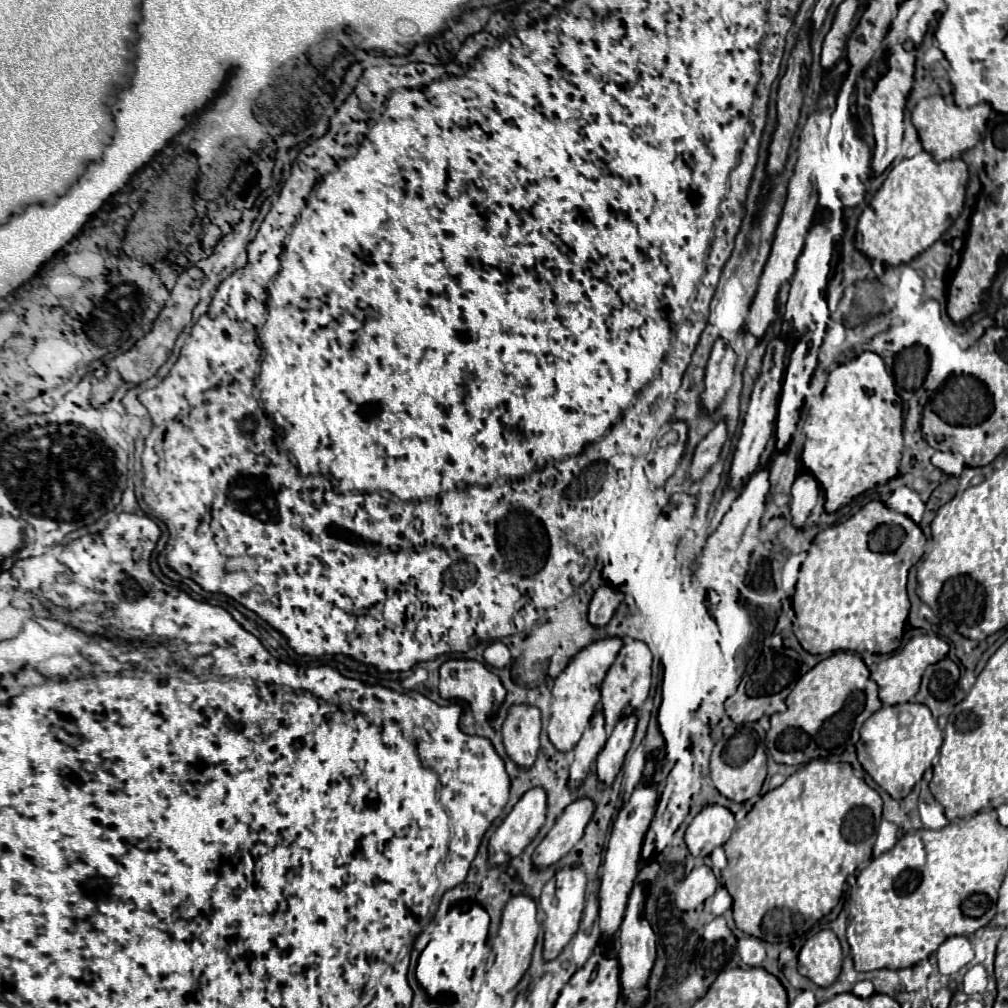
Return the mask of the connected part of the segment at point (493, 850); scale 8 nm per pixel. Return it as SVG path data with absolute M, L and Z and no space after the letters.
M529 789L503 819L499 829L489 839L489 865L501 865L517 857L539 833L545 823L547 795L545 789Z

